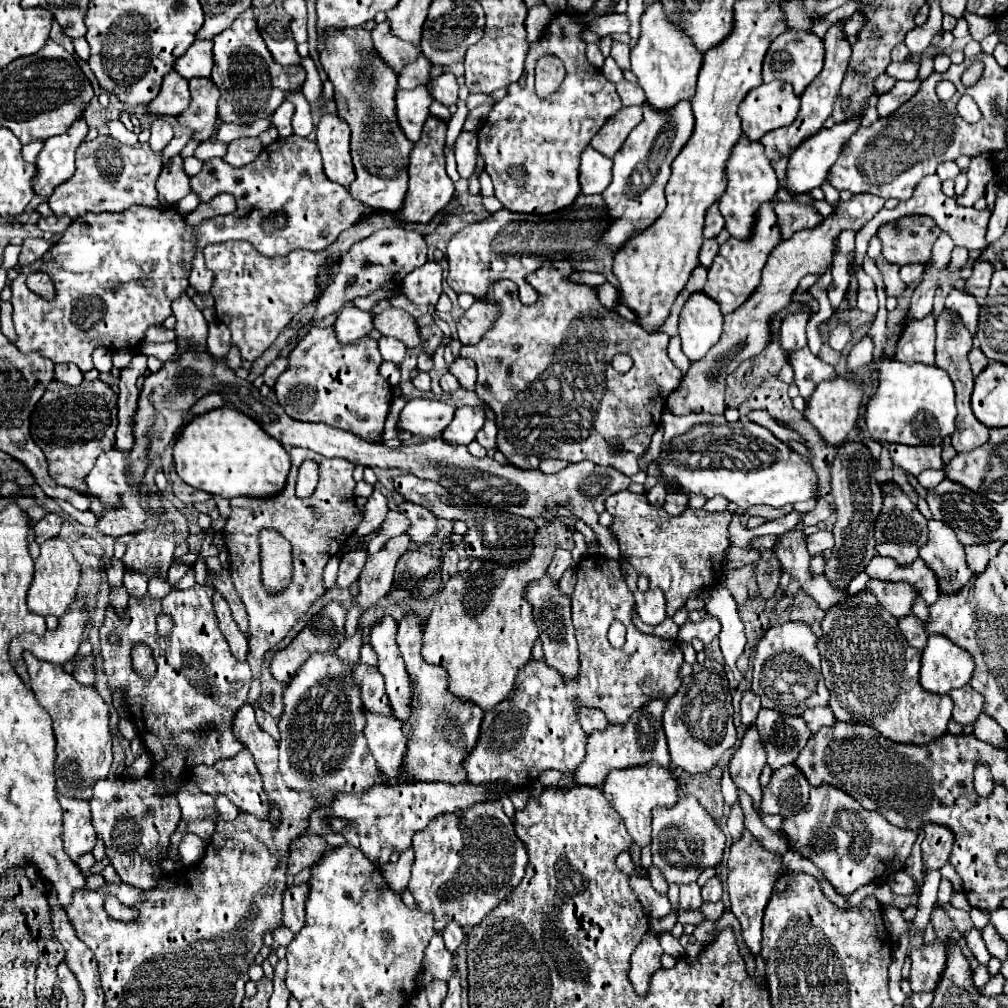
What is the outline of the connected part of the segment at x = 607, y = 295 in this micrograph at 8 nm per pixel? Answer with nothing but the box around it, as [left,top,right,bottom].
[596,282,619,308]

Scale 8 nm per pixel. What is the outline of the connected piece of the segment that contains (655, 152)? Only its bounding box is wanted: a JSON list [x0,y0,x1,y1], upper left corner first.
[601,102,695,252]

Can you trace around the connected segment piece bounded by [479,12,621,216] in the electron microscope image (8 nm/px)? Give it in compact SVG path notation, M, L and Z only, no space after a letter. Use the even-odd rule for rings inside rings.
M559 12L553 16L553 24L549 24L545 40L541 44L533 44L527 52L525 60L525 70L527 70L527 84L521 88L519 84L511 84L509 96L499 100L485 124L479 130L479 150L485 158L485 172L493 178L495 186L495 196L507 208L509 212L517 214L553 214L559 212L575 202L575 198L581 192L579 186L579 158L585 146L591 142L591 138L599 132L599 128L607 122L609 116L613 116L621 108L621 98L615 90L615 84L609 82L599 68L591 66L585 58L585 42L579 38L583 32L583 26L575 22L575 14L565 14ZM553 54L557 56L567 70L567 76L561 84L561 88L549 96L549 100L537 100L537 94L533 90L533 80L535 80L535 64L541 56Z

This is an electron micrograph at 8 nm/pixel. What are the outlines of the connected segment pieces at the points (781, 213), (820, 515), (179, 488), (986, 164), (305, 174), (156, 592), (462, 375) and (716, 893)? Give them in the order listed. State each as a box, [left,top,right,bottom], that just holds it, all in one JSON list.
[[773,200,823,240],[795,498,831,532],[169,470,213,504],[955,154,995,206],[189,134,367,292],[149,576,171,600],[449,358,477,390],[701,876,723,902]]

